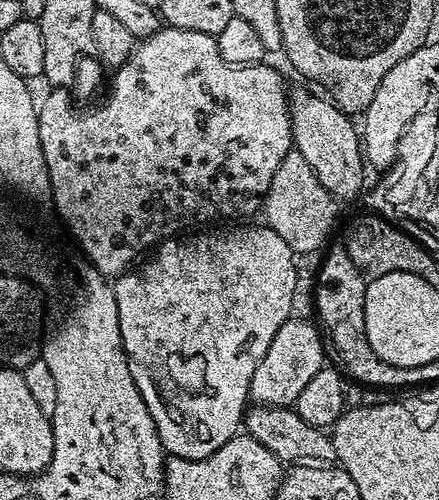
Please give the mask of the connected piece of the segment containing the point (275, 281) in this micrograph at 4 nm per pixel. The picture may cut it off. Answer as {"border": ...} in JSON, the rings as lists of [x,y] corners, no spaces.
{"border":[[[244,222],[239,226],[220,226],[215,230],[196,230],[191,234],[181,235],[179,238],[166,240],[135,270],[129,270],[115,277],[114,291],[118,302],[118,322],[124,352],[128,356],[130,374],[154,418],[160,441],[168,456],[205,460],[207,456],[214,454],[214,450],[221,448],[227,440],[232,439],[241,431],[242,421],[246,415],[246,405],[250,400],[256,365],[266,354],[276,331],[293,315],[292,299],[296,296],[297,257],[290,245],[274,229],[267,226],[259,228],[256,224],[248,223],[252,222]]]}

